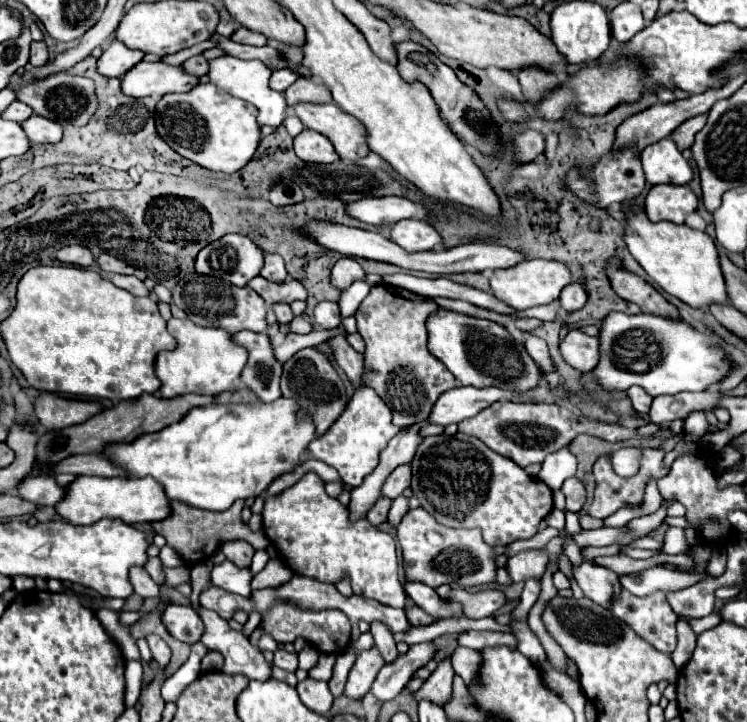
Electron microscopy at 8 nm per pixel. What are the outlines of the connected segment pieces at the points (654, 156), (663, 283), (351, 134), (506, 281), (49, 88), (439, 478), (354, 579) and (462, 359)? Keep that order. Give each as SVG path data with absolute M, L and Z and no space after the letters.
M663 138L641 152L649 184L689 184L693 170L671 138Z
M629 208L625 220L625 244L643 270L671 296L693 308L709 308L713 302L729 302L715 242L707 232L671 222L651 222L641 208Z
M295 104L293 114L309 128L331 140L341 160L359 160L367 156L367 140L363 126L347 116L335 104Z
M527 260L515 268L493 272L493 276L489 280L493 296L497 296L505 304L513 306L515 310L525 310L531 306L549 304L559 298L561 290L567 284L573 284L573 282L575 282L575 278L573 278L571 270L563 262L557 262L557 260Z
M61 72L61 74L53 74L53 76L45 78L45 80L27 84L27 86L19 86L19 80L21 78L13 76L13 80L9 84L9 86L13 86L17 90L17 98L21 102L29 104L35 110L35 114L45 116L45 118L55 120L55 122L85 126L93 118L93 114L95 114L95 110L99 106L97 96L95 96L95 84L93 84L93 80L83 78L83 76L71 76L71 74Z
M457 432L453 436L427 436L427 440L423 440L419 452L411 462L411 470L411 490L415 498L421 502L421 508L425 508L431 516L435 516L435 520L449 528L481 528L483 540L491 546L507 546L515 540L535 536L539 530L539 522L553 510L553 490L545 482L529 476L511 458L493 452L479 438L463 432Z
M305 472L301 480L283 494L267 498L263 510L263 532L275 546L277 556L301 576L337 584L349 578L357 596L377 600L391 608L405 608L407 594L399 580L395 540L369 524L365 518L349 522L349 510L325 492L325 482L315 472Z
M439 308L427 320L427 334L429 352L439 358L463 386L497 386L525 392L539 384L539 366L533 364L527 350L497 322Z

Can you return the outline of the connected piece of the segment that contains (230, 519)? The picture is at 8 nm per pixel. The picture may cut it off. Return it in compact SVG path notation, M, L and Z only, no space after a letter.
M179 500L171 502L171 510L173 514L161 522L155 522L153 528L167 538L167 544L187 562L205 562L209 560L217 548L223 544L223 542L229 542L229 540L245 540L249 542L255 550L261 550L261 548L267 548L267 538L263 536L261 530L257 532L251 532L247 524L241 522L241 510L243 510L243 500L237 500L229 510L223 510L223 512L207 512L207 510L201 510L201 508L191 508L189 504L183 504Z

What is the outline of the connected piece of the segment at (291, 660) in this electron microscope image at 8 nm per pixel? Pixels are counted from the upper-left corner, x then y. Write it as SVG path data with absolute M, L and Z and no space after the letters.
M277 650L277 652L275 652L273 666L283 668L283 670L287 670L287 672L295 672L295 670L297 670L297 654L289 654L289 652L285 652L285 650Z

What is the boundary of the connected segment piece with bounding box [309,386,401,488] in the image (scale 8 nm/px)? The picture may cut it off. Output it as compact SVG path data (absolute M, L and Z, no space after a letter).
M365 386L355 390L355 396L347 404L339 420L323 436L309 444L309 452L313 458L333 466L339 472L341 480L355 488L361 486L365 476L369 476L377 468L381 450L399 430L401 428L391 422L391 410L383 404L383 400L379 400L373 388Z

